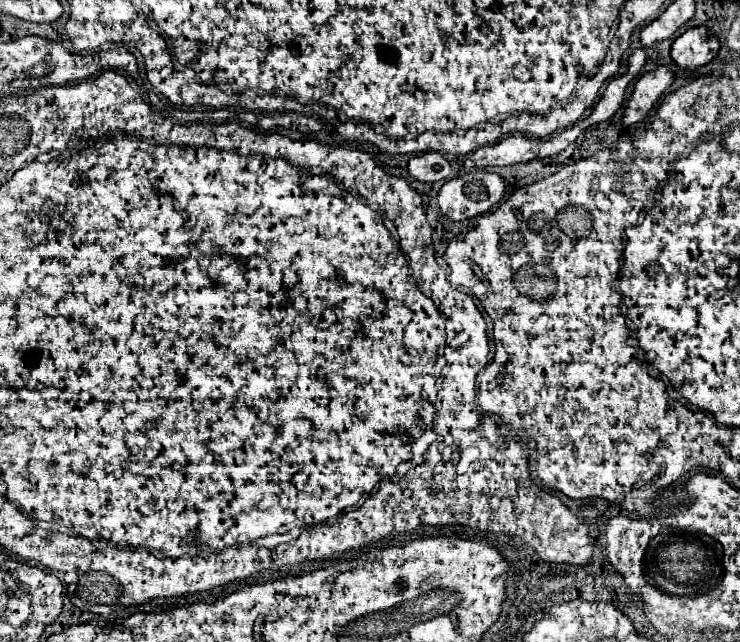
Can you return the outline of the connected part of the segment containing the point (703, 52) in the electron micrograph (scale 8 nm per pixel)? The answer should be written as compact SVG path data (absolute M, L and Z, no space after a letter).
M692 27L682 33L672 45L672 59L678 67L696 69L712 61L720 51L720 41L704 41L704 27Z

